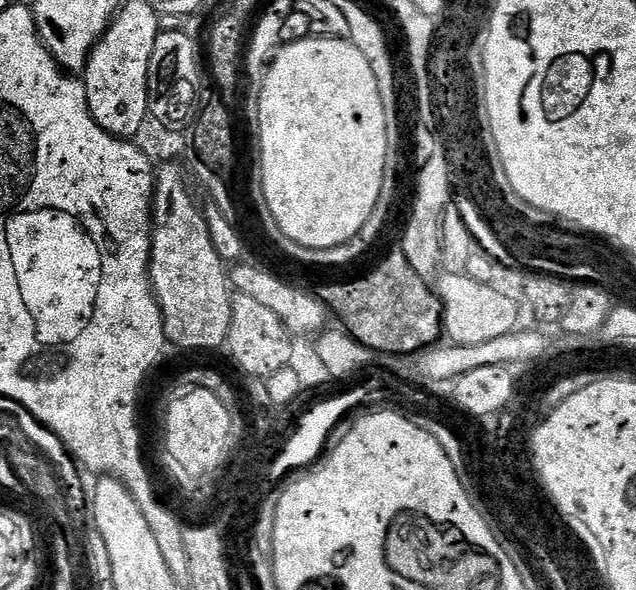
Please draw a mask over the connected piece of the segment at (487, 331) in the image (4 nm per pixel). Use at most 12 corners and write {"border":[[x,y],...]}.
{"border":[[441,277],[443,332],[479,346],[518,327],[518,301]]}

